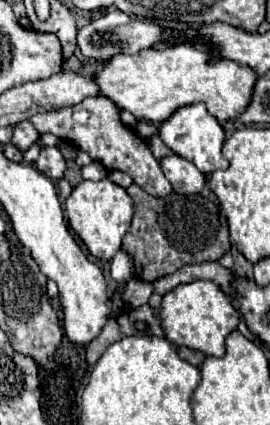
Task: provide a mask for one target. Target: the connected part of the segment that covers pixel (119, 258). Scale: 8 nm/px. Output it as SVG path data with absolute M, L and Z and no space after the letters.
M119 251L113 257L113 261L111 261L111 277L117 283L127 283L133 277L133 259L125 251Z

